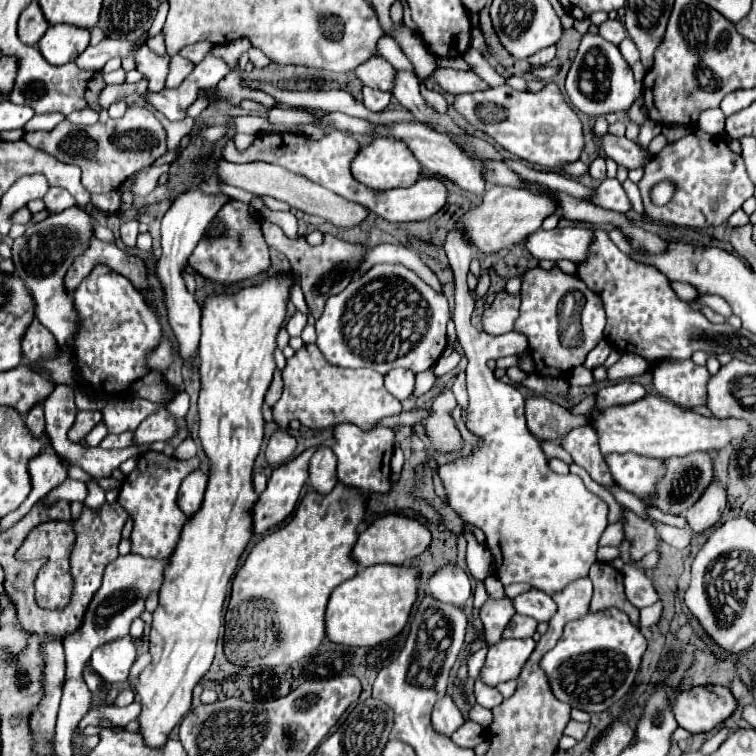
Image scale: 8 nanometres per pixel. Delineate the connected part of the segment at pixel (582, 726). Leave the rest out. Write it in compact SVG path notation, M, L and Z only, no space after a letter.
M570 721L570 723L566 725L566 729L564 729L564 735L570 735L570 737L574 737L576 741L580 741L580 739L585 737L589 727L589 723L576 723L576 721Z

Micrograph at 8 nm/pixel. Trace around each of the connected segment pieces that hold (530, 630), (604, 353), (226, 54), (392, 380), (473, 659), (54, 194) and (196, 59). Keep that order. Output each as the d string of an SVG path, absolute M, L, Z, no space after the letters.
M514 615L510 625L504 629L502 637L532 637L536 633L536 625L538 621L532 617L524 617L524 615Z
M600 341L600 345L592 353L588 353L588 357L584 361L584 367L588 367L588 369L600 367L606 361L606 357L608 357L608 343Z
M236 39L236 41L232 41L232 43L224 45L224 47L212 47L210 53L216 55L218 59L222 59L230 67L230 71L232 71L238 65L240 57L250 51L250 47L252 45L250 45L248 39Z
M392 369L388 375L384 375L384 385L394 397L404 401L412 395L414 373L408 369Z
M484 647L478 649L478 653L472 653L472 655L470 655L468 667L470 667L470 677L472 677L472 679L478 679L478 677L480 677L480 669L482 669L482 665L484 665L484 659L486 659L486 649L484 649Z
M50 187L48 193L44 195L44 203L50 209L50 213L60 213L60 211L76 205L74 197L66 189L60 189L60 187Z
M192 45L192 47L184 47L184 49L180 51L180 55L186 57L188 61L192 61L194 65L198 65L198 63L206 57L206 49L204 49L204 45L200 45L198 49L196 49L196 45Z

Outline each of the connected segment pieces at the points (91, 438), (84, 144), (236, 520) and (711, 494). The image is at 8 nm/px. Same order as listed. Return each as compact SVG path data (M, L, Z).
M100 421L90 433L88 433L88 437L86 437L86 441L88 441L88 447L98 447L98 443L104 439L104 435L108 433L108 429L106 429L106 425L104 425L104 421Z
M132 105L122 119L108 119L108 123L78 127L62 121L52 131L24 133L22 141L42 149L62 163L72 163L82 169L82 185L90 193L110 193L116 191L132 173L150 167L166 151L166 133L160 121L154 117L152 109Z
M280 271L280 273L272 273L272 275L266 275L260 283L256 285L250 285L250 287L244 287L236 293L212 293L204 299L204 305L202 305L202 339L200 339L200 359L202 359L202 365L200 365L200 381L202 381L202 389L200 389L200 397L198 397L198 411L200 411L200 441L202 441L202 447L204 447L204 453L210 457L212 461L212 473L210 473L210 479L208 479L208 489L206 489L206 495L204 495L204 503L200 507L200 511L196 515L192 515L182 533L180 533L180 541L170 557L170 565L164 573L164 583L162 583L162 589L160 589L160 603L158 603L158 609L152 613L154 621L152 621L152 629L150 629L150 655L152 655L152 663L140 673L138 677L138 683L136 683L136 693L140 697L140 703L142 703L142 715L138 717L140 721L140 731L144 733L144 739L150 747L162 747L164 741L168 739L168 733L180 723L180 719L188 713L190 709L190 701L192 701L192 689L194 685L204 677L204 673L210 669L212 665L212 659L214 659L214 649L216 649L216 641L218 641L218 633L220 633L220 613L222 613L222 605L224 605L224 599L226 599L226 593L228 593L228 583L236 571L236 565L238 565L238 557L242 555L246 543L250 541L252 537L252 517L248 517L248 509L252 509L254 501L258 501L258 495L254 493L252 489L252 465L254 465L254 459L260 451L260 445L262 445L262 437L264 437L264 419L262 419L262 413L260 413L260 407L264 403L264 395L266 395L266 389L272 381L272 373L276 369L276 363L274 363L274 349L276 349L276 335L278 331L282 329L284 321L286 321L286 309L288 309L288 301L290 301L290 289L294 287L294 283L298 281L298 277L292 273L292 271Z
M714 477L712 485L708 485L708 489L704 489L704 493L700 495L700 501L696 501L696 505L692 505L692 509L686 511L688 525L696 533L700 533L712 527L722 517L724 507L726 507L726 489L720 487L720 481Z

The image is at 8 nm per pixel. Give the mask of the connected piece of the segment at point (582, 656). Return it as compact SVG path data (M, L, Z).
M602 609L586 613L564 627L562 639L542 657L542 669L548 675L554 695L586 713L600 713L618 703L632 687L640 669L646 639L626 613L620 609Z

